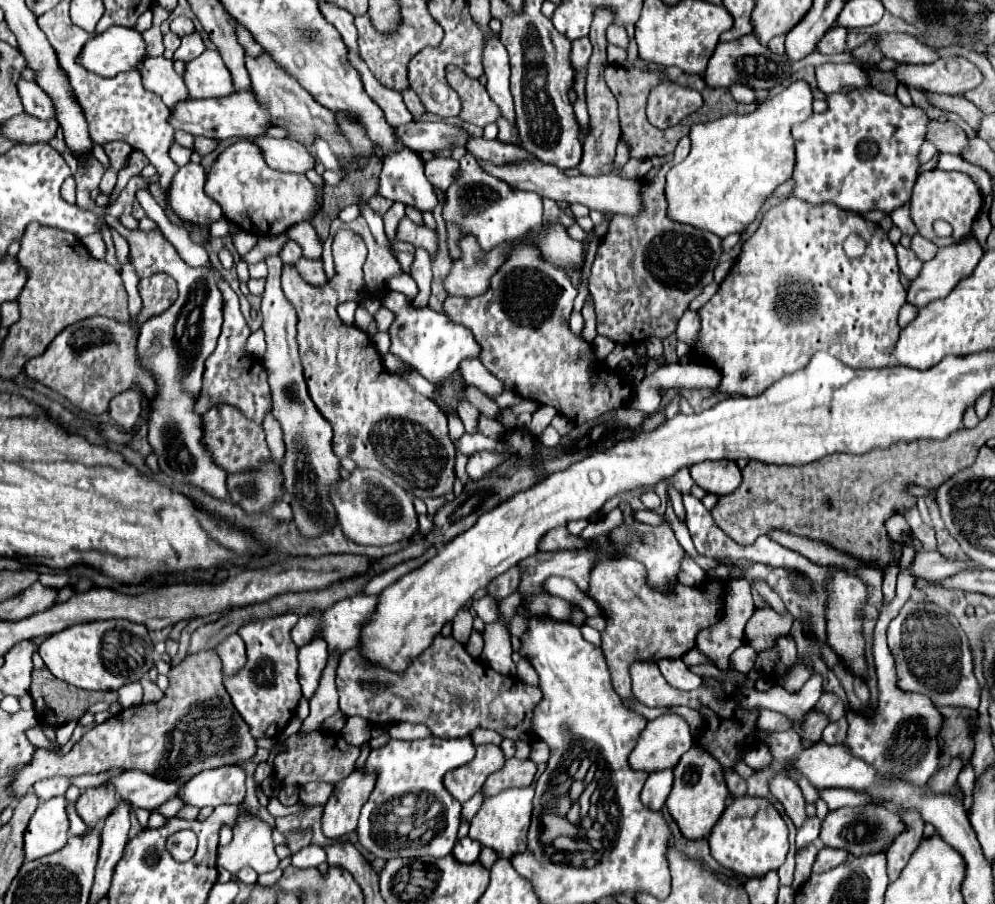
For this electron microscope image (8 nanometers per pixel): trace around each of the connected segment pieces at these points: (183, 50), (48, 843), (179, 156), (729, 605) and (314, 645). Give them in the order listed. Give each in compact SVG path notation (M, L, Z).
M195 31L193 35L185 35L185 37L181 37L181 47L175 51L173 61L189 63L191 59L199 57L203 51L205 51L205 45L203 45L203 41L201 41L201 35Z
M65 797L43 801L25 831L25 859L33 861L45 857L67 843L67 811Z
M174 142L173 145L170 147L169 155L179 167L182 167L190 161L191 150L184 148Z
M735 579L725 589L725 613L719 623L697 635L697 649L717 659L719 669L729 667L729 655L743 645L743 627L753 615L753 595L747 579Z
M321 637L313 639L309 645L299 649L299 683L307 699L311 699L317 689L321 671L327 663L327 653L327 643Z

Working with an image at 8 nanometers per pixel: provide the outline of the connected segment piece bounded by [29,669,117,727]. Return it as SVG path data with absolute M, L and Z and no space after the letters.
M35 669L33 671L33 683L29 689L35 711L39 717L39 723L47 725L63 725L67 721L77 721L87 707L105 701L113 703L117 699L117 691L105 693L105 691L85 691L75 689L57 677L51 675L49 669Z

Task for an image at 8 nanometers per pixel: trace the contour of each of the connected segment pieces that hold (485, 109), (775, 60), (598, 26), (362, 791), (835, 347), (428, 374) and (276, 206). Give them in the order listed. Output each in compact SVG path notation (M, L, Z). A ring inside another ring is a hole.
M449 65L447 81L461 99L461 113L459 113L461 121L485 127L489 123L495 123L501 117L499 107L491 101L489 93L477 79L471 81L471 77L463 75L463 71L459 67Z
M751 33L751 35L743 35L735 41L729 41L729 43L719 43L715 53L709 59L703 79L705 79L705 83L709 83L709 87L731 87L735 83L741 83L751 89L773 89L783 79L787 83L789 75L791 75L789 59L785 59L785 55L779 57L779 55L771 53Z
M599 11L597 17L593 19L593 27L589 33L591 45L593 45L593 55L589 59L587 65L587 89L585 89L585 99L587 99L587 109L589 109L589 125L591 131L583 141L583 159L579 163L579 171L583 175L601 175L607 173L605 167L609 165L609 161L613 161L615 157L615 147L617 147L617 139L621 137L621 127L619 127L619 115L617 115L617 99L613 97L613 93L609 91L605 79L603 79L603 71L609 65L607 61L607 41L605 41L605 29L611 25L611 15L609 11Z
M359 767L335 785L323 813L323 835L327 839L339 839L355 831L359 811L375 787L375 777L377 773Z
M789 197L763 215L759 229L743 243L739 259L733 263L717 293L699 309L699 345L711 365L723 375L719 391L729 395L761 395L783 375L805 367L817 351L827 351L855 369L889 367L895 365L891 351L899 339L897 313L905 297L907 291L899 281L895 245L877 223L841 211L833 203L809 207L809 203L799 203L799 199ZM851 233L865 235L867 239L865 253L855 259L843 251L843 241Z
M389 291L383 299L383 305L395 311L395 321L389 329L391 333L391 353L397 355L403 363L415 367L427 381L441 385L447 375L451 375L463 359L477 359L481 355L481 345L473 339L471 331L459 323L453 323L447 315L437 313L429 307L413 309L409 299L403 293Z
M239 139L217 157L211 171L207 173L205 191L221 205L227 219L257 237L281 235L293 223L311 221L315 213L313 183L305 174L271 169L265 163L261 147L257 147L257 143L253 143L251 139Z

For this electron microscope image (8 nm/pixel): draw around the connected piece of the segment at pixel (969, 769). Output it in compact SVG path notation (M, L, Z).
M967 761L965 769L961 769L959 779L957 779L957 783L959 783L961 789L963 789L963 806L966 810L970 809L973 804L973 781L975 781L975 769L973 769L971 761Z

